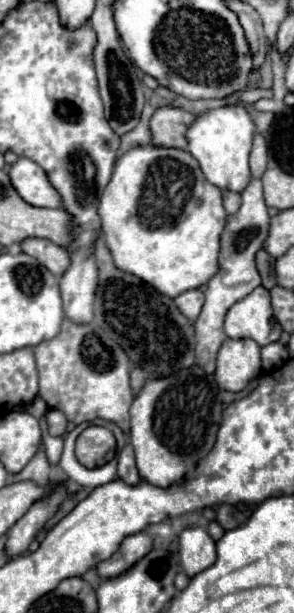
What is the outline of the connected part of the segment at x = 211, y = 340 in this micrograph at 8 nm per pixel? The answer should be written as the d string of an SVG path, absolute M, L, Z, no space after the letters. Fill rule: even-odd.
M252 180L246 190L242 192L242 206L236 214L230 214L224 226L224 232L220 236L220 270L208 280L206 290L204 290L204 306L200 316L196 318L194 324L194 332L196 332L196 364L200 368L204 368L206 372L214 374L214 360L216 360L216 352L222 346L222 342L226 340L226 332L224 332L224 316L230 310L232 304L236 304L238 300L242 300L244 296L248 296L254 288L260 286L260 274L256 272L254 266L254 254L262 248L262 240L266 238L266 228L270 222L270 214L262 196L262 182L260 180Z

